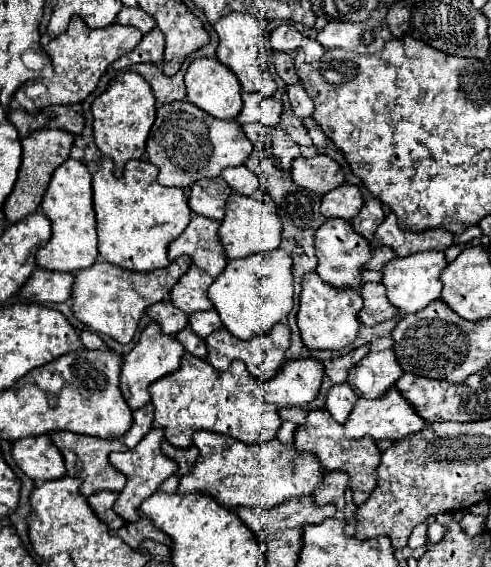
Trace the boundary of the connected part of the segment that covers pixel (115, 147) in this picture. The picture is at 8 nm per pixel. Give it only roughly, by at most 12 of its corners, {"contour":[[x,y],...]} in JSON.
{"contour":[[119,72],[91,110],[95,144],[115,162],[145,156],[153,90]]}

